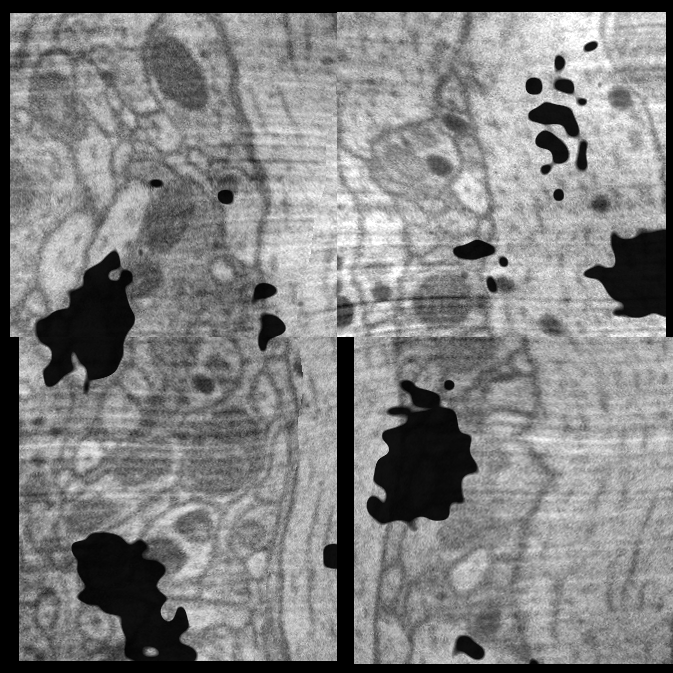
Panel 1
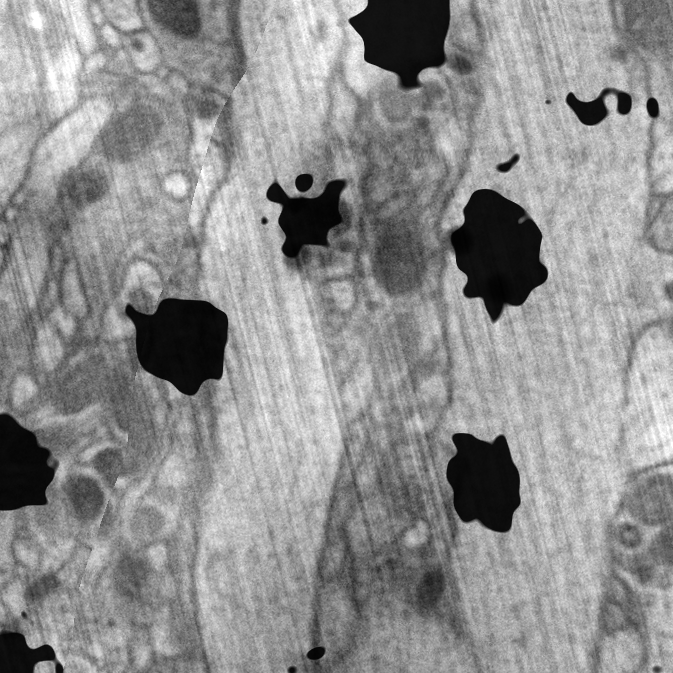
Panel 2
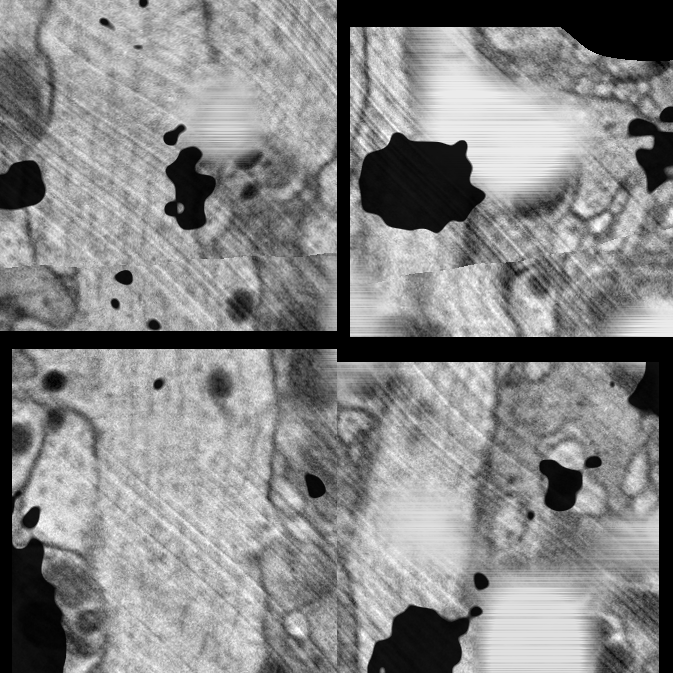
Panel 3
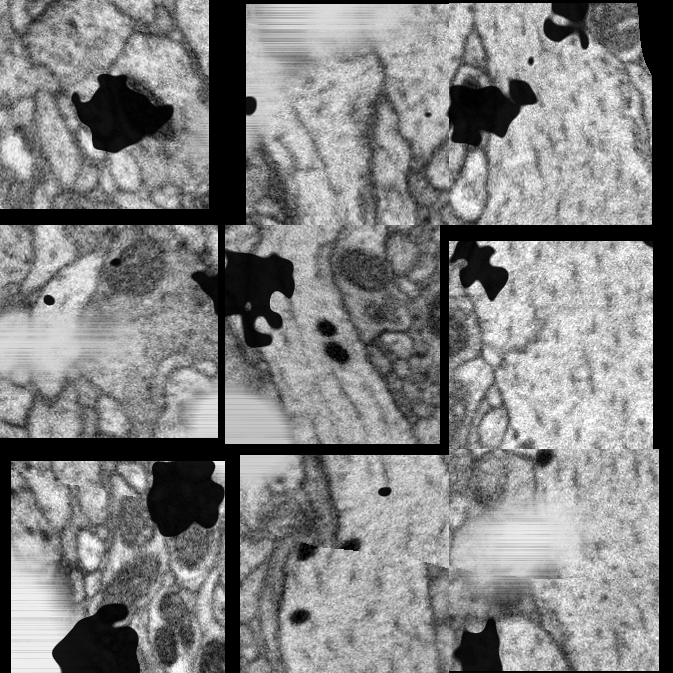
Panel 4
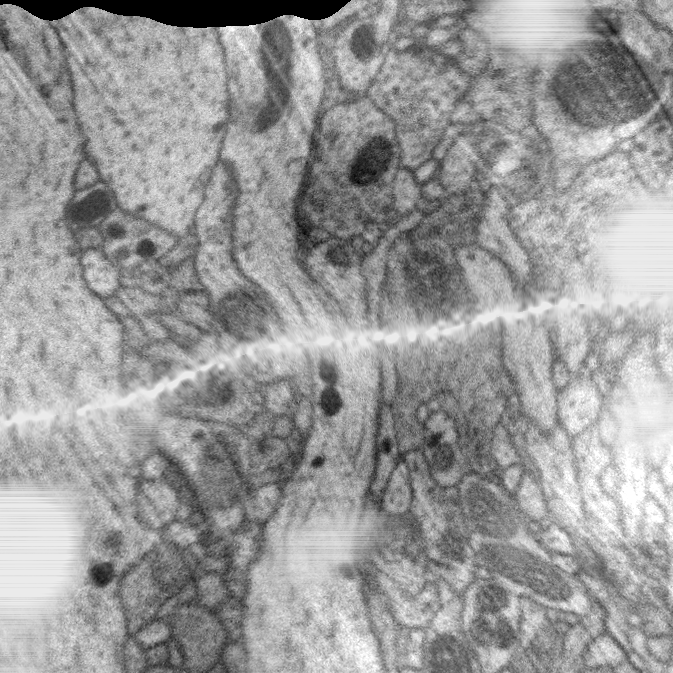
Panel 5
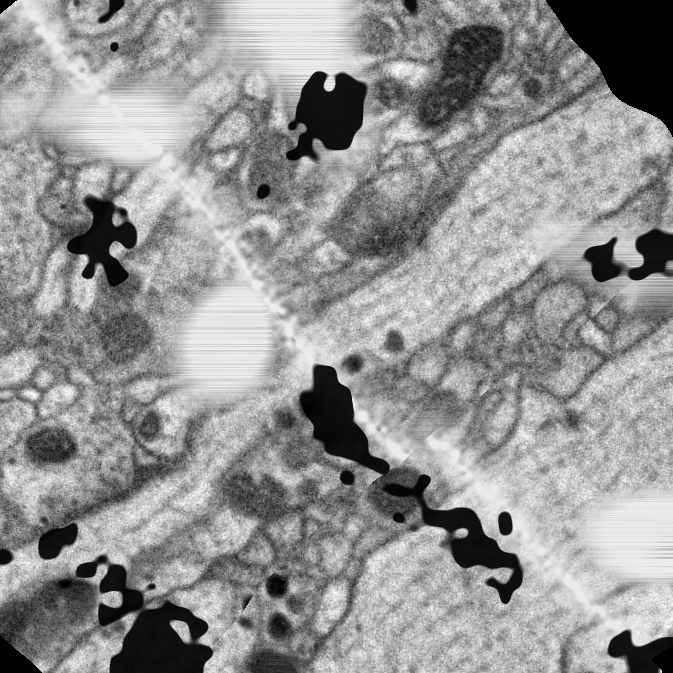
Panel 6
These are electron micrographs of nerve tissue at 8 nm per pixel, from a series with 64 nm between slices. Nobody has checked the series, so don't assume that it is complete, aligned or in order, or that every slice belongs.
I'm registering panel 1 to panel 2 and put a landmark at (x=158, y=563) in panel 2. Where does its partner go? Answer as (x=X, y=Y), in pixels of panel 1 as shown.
(x=259, y=572)

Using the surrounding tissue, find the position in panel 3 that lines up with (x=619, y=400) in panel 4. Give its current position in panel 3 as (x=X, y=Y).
(x=151, y=503)

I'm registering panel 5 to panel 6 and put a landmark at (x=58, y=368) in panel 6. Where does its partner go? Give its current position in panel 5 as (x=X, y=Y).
(x=432, y=208)

